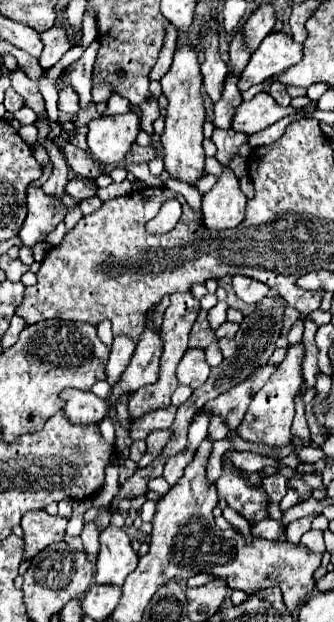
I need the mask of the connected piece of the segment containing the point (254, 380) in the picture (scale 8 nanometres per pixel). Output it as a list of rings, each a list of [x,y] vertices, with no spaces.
[[[266,364],[266,366],[260,366],[258,370],[254,370],[254,374],[240,382],[238,386],[230,388],[228,392],[220,394],[218,398],[210,400],[208,402],[208,408],[212,408],[212,416],[220,416],[226,426],[230,430],[234,430],[240,420],[244,418],[244,412],[252,400],[252,396],[266,384],[266,380],[270,378],[270,374],[278,368],[278,364]]]

